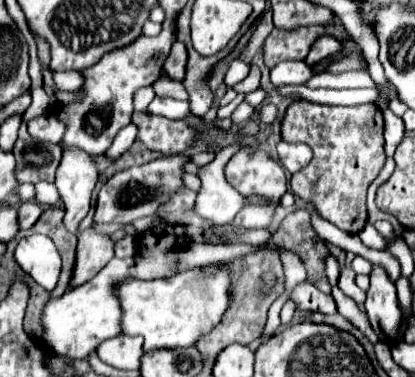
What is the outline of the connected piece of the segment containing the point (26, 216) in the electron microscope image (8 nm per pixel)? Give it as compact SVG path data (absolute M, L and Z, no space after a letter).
M25 201L19 205L17 213L19 213L19 227L31 229L41 215L41 207L35 201Z

